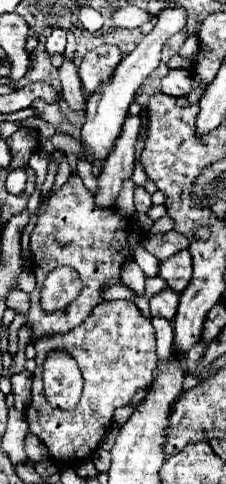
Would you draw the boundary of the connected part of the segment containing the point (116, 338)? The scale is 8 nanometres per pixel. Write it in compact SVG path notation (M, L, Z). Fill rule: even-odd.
M128 300L100 302L90 312L86 322L70 330L70 334L52 334L50 338L38 338L38 342L34 342L34 348L38 364L32 374L32 402L26 410L30 432L42 440L42 444L48 448L50 456L58 464L82 464L98 450L104 434L110 428L114 410L118 406L130 404L136 392L146 390L154 380L156 336L150 318L142 316L138 306ZM56 348L74 356L82 370L84 392L74 410L54 410L44 396L40 356L46 356L50 350Z

